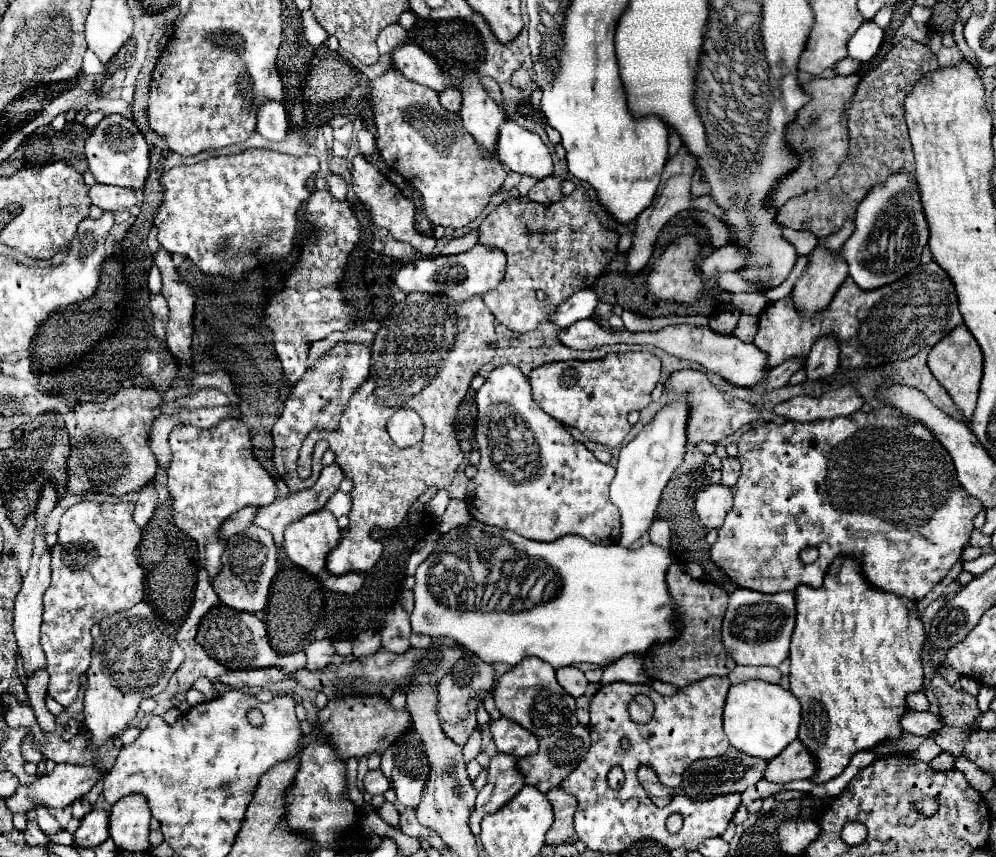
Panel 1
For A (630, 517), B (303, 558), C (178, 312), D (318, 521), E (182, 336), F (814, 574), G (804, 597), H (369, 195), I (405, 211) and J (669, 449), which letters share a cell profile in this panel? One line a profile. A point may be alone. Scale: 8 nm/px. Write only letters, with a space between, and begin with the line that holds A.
A J
B D
C E
F
G
H I

